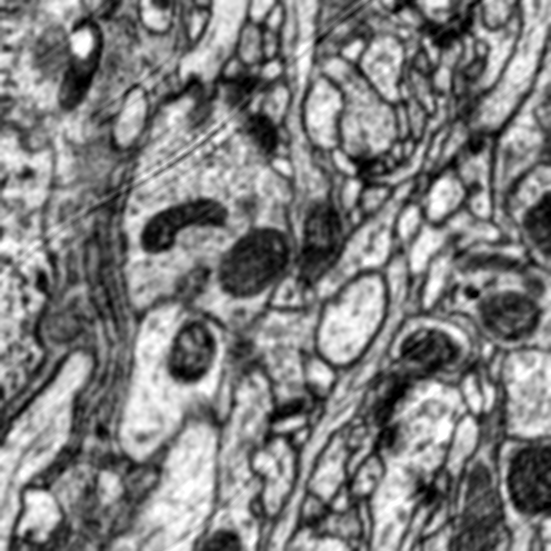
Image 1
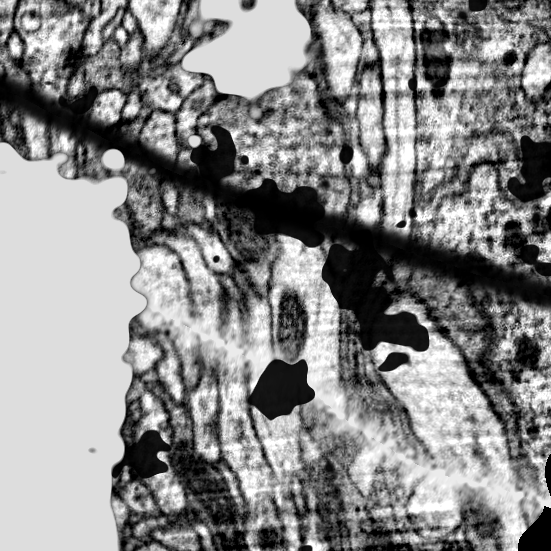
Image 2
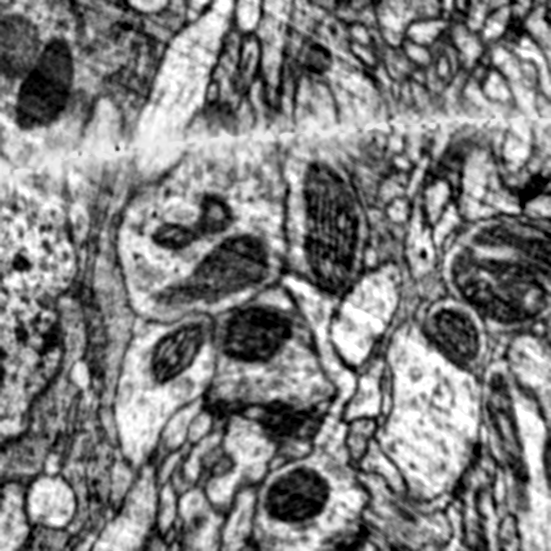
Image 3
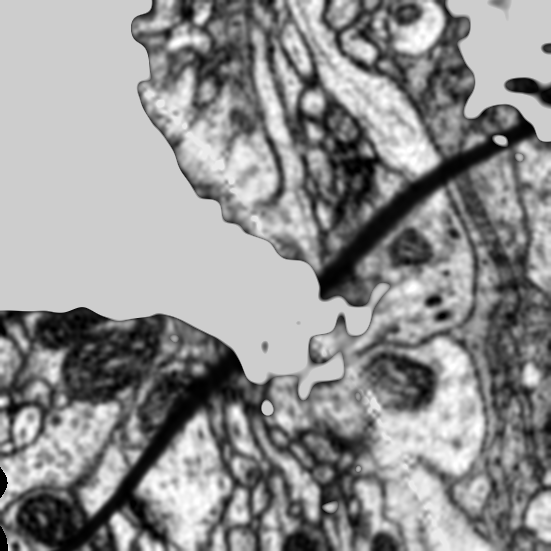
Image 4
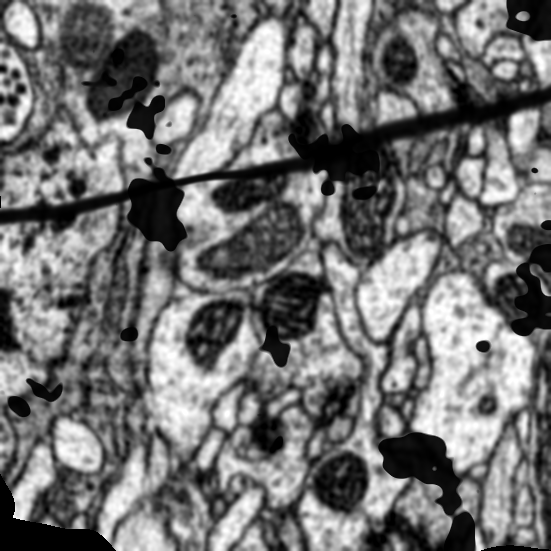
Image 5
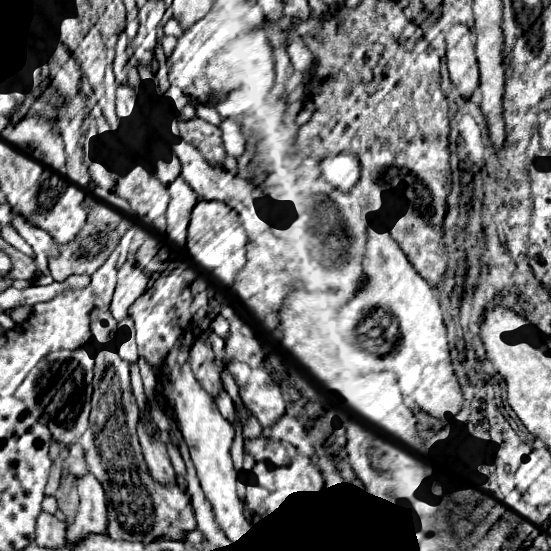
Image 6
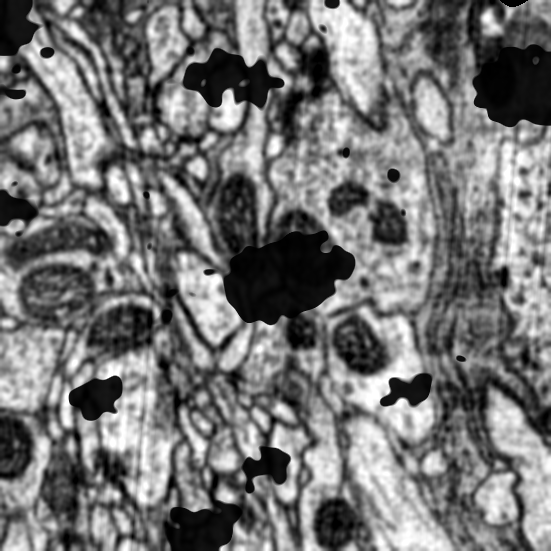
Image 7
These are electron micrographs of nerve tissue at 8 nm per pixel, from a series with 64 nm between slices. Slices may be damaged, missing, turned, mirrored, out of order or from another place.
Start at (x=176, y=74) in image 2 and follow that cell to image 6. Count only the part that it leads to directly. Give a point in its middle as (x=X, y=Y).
(x=296, y=7)

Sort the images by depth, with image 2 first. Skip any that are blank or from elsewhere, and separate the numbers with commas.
2, 6, 1, 7, 4, 3, 5

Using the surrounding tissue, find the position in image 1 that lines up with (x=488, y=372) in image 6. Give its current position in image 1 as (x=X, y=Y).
(x=100, y=395)

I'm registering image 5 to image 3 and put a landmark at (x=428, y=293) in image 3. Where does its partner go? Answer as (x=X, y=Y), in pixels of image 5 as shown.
(x=477, y=253)

